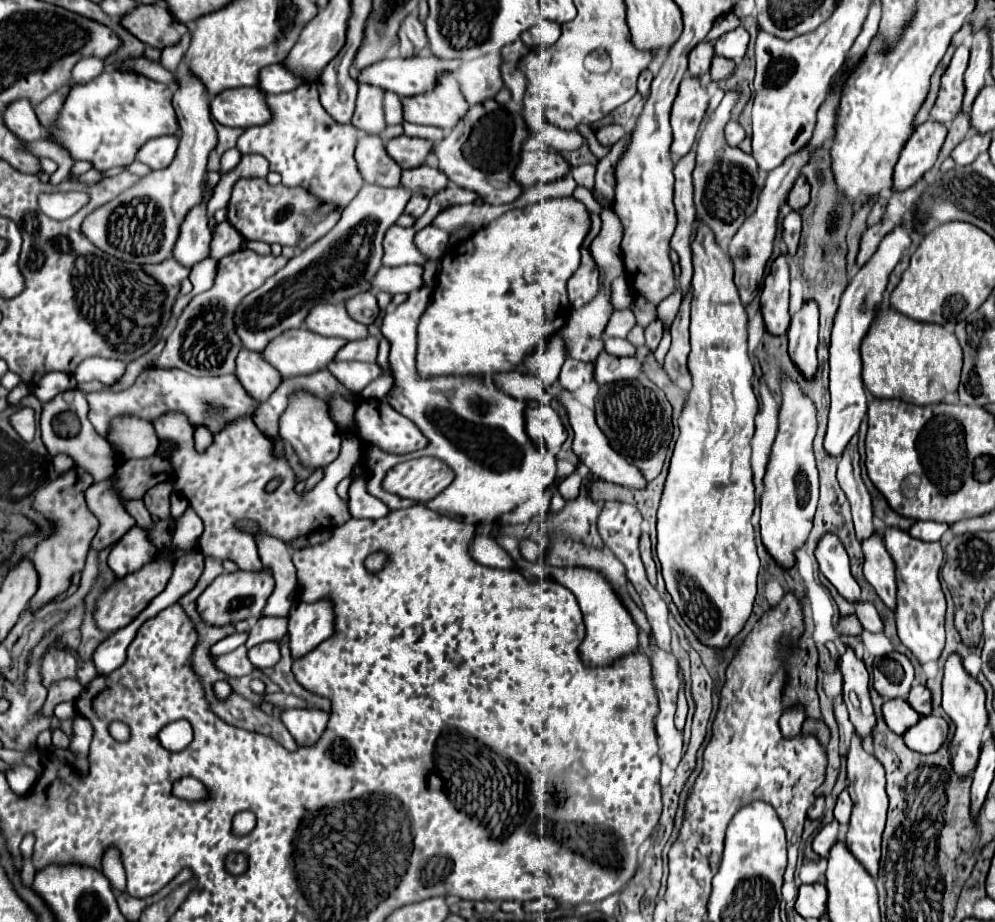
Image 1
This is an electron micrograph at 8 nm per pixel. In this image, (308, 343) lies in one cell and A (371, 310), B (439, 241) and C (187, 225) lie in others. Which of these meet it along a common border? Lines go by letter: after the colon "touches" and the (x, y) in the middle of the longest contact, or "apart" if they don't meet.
A: apart
B: apart
C: apart

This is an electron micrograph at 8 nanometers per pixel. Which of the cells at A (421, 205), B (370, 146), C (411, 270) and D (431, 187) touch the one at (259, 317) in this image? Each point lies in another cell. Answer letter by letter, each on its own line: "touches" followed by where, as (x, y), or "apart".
A: touches (406, 202)
B: touches (381, 186)
C: touches (372, 277)
D: touches (406, 188)

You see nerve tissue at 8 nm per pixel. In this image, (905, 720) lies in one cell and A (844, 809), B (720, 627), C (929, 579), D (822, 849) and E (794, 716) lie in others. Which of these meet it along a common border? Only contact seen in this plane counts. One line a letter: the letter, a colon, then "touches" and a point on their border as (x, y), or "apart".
A: apart
B: apart
C: apart
D: apart
E: apart

